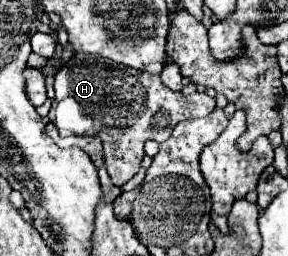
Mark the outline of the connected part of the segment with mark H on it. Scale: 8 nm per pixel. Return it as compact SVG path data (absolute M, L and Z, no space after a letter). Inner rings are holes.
M75 53L55 77L55 103L49 111L49 119L53 117L51 123L59 129L63 137L67 135L99 137L103 141L103 159L105 159L107 173L115 185L123 187L139 171L141 159L143 159L143 143L147 139L165 141L179 121L205 117L213 109L215 109L215 99L211 99L207 93L183 95L163 85L159 75L149 75L149 73L131 71L131 69L119 71L119 65L111 65L107 59L99 55Z

